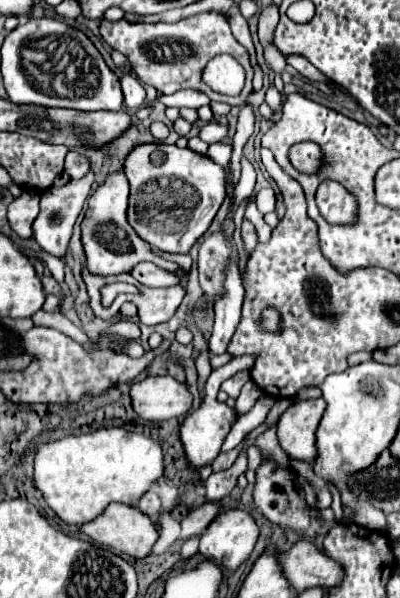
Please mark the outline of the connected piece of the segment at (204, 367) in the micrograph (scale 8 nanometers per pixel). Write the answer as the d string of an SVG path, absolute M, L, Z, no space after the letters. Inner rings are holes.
M201 350L201 352L197 354L197 358L195 358L195 366L197 366L197 374L199 374L199 388L203 388L205 378L207 378L209 372L211 372L209 360L211 360L211 352L209 352L209 350Z

